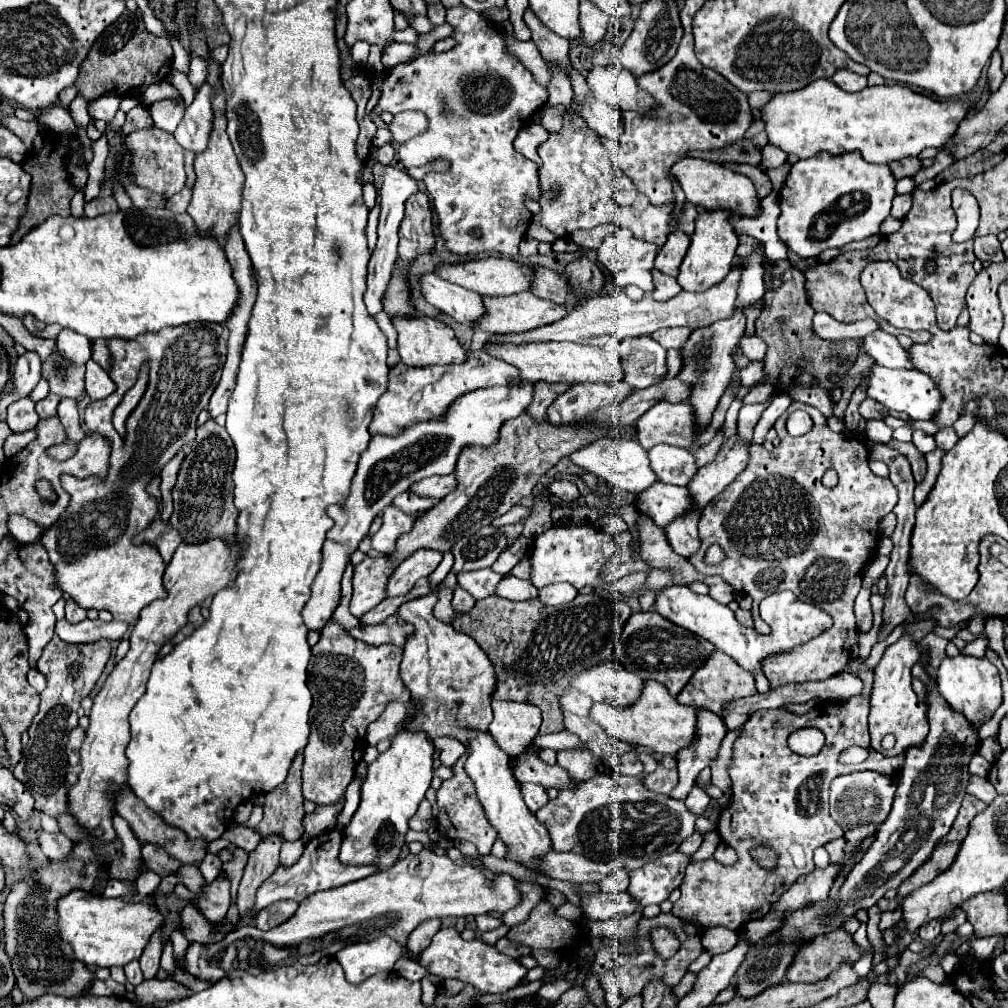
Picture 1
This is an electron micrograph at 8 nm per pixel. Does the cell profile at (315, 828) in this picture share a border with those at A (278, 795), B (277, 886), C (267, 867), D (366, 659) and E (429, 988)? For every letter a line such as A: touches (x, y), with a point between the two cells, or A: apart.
A: touches (302, 825)
B: touches (324, 833)
C: apart
D: touches (329, 804)
E: apart

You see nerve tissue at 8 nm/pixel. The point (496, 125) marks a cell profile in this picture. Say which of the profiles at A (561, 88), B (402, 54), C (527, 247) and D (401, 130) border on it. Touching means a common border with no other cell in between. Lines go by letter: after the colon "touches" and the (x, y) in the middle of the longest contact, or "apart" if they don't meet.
A: touches (547, 95)
B: touches (396, 64)
C: touches (519, 244)
D: touches (417, 111)

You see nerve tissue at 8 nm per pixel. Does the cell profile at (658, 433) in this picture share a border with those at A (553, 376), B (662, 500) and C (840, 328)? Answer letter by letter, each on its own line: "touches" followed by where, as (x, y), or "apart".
A: apart
B: apart
C: apart

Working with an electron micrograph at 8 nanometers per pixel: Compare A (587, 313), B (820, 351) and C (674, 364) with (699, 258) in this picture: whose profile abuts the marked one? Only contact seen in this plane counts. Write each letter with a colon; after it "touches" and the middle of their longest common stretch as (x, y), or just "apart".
A: touches (711, 286)
B: apart
C: apart

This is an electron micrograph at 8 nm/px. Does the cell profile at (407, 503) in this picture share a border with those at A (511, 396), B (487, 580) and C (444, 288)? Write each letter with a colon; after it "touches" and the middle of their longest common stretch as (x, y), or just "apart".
A: touches (396, 496)
B: apart
C: apart

